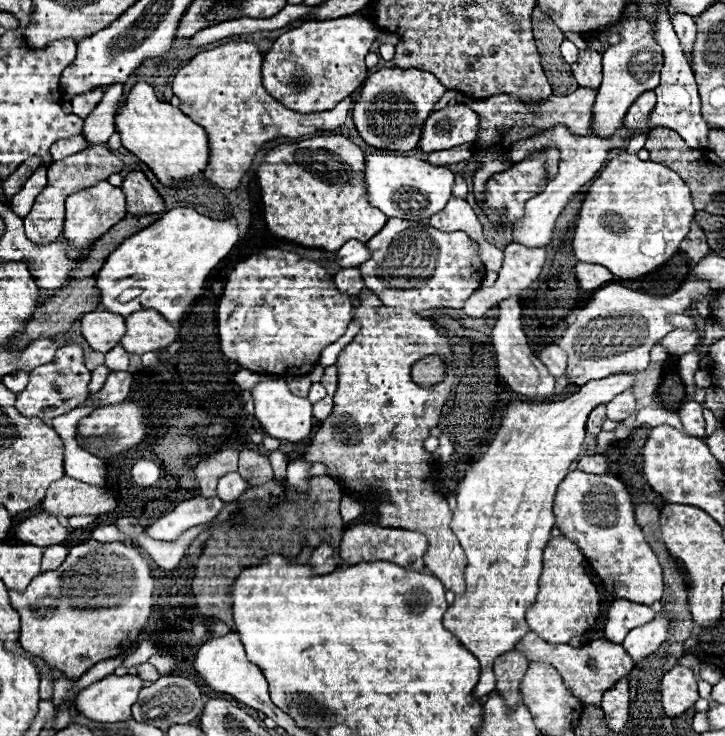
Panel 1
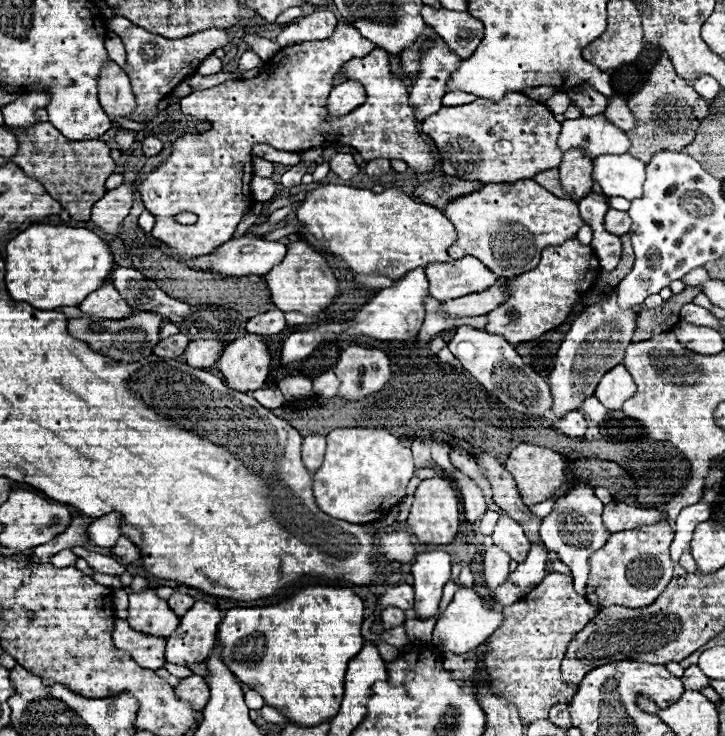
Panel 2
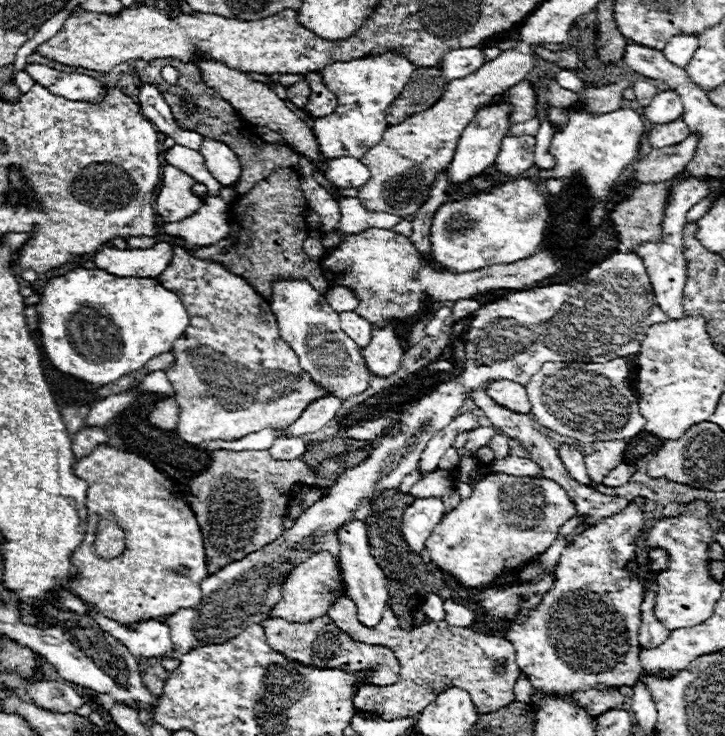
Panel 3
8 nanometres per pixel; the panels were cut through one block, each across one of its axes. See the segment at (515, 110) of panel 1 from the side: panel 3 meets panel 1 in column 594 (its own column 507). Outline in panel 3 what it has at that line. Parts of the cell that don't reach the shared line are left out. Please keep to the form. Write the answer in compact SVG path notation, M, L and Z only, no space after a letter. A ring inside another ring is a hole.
M528 80L518 82L510 90L506 90L504 94L506 94L506 98L512 104L512 114L510 114L510 122L512 124L526 122L526 120L536 116L536 106L538 106L536 92L534 92L534 86Z

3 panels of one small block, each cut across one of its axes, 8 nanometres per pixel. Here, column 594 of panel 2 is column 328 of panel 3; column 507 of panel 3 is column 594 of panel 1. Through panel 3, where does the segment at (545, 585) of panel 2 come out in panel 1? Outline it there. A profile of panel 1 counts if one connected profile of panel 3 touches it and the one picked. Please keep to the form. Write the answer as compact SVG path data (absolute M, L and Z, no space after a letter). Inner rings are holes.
M528 632L518 644L516 650L524 652L528 660L536 660L536 662L548 662L552 664L558 674L562 676L564 684L568 686L568 690L572 692L572 696L580 698L580 702L584 706L598 706L602 702L602 696L608 688L612 688L616 684L616 680L626 678L630 674L630 670L634 668L634 662L630 658L630 654L614 642L608 642L606 638L600 640L592 640L590 644L582 646L582 648L572 648L568 644L548 644L544 642L538 634Z

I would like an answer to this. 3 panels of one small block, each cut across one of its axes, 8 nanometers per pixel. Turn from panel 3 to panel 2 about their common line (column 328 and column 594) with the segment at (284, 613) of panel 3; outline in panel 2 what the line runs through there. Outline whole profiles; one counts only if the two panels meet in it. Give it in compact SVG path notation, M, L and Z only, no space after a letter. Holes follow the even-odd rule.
M662 516L658 524L638 526L634 530L612 534L608 542L590 558L590 576L586 586L586 598L590 600L590 604L598 610L608 606L650 606L674 576L674 566L668 554L672 540L674 530L668 524L666 516Z

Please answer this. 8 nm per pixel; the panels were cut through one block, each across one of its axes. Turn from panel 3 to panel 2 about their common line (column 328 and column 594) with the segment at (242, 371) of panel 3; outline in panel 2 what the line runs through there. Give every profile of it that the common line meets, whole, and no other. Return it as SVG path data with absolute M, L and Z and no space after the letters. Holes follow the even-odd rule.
M618 364L608 374L602 376L602 380L600 380L594 396L608 410L620 410L622 404L624 404L624 400L632 398L634 392L636 392L636 384L634 384L632 376L624 368L624 364Z

